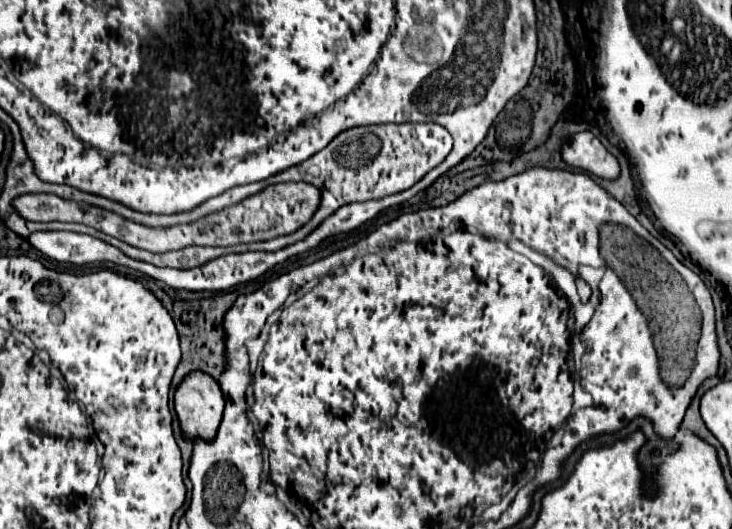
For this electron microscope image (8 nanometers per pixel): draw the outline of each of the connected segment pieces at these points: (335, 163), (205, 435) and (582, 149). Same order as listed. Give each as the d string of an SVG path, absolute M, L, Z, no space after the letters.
M375 124L375 126L361 126L341 132L333 142L329 142L327 148L311 156L309 160L283 170L267 180L235 186L233 190L227 190L225 194L211 198L209 202L197 206L197 210L191 210L189 214L173 214L173 216L157 216L157 218L173 218L171 222L189 224L191 220L205 218L213 212L219 212L221 208L239 204L243 198L249 198L257 194L257 190L263 190L265 186L279 184L279 182L309 182L321 190L321 214L315 214L309 224L289 236L275 238L273 240L273 252L281 250L285 246L291 246L299 240L303 240L307 234L311 234L327 216L335 214L341 206L353 204L353 202L367 202L367 200L381 200L391 194L399 194L413 184L417 184L429 170L439 166L447 154L453 150L453 136L439 124Z
M189 374L189 378L175 392L175 412L183 436L189 440L201 438L213 442L223 414L223 394L219 384L205 374Z
M591 132L575 134L569 144L563 144L561 154L569 166L603 180L617 180L621 176L619 160Z

